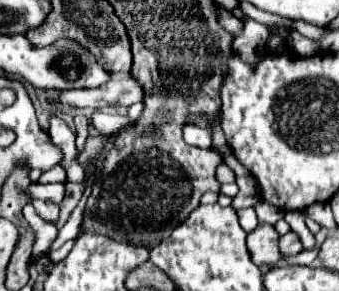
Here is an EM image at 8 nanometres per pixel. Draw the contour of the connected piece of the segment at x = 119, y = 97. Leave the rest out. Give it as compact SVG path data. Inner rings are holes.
M135 76L111 78L107 84L97 88L67 90L59 96L59 100L75 108L91 108L91 110L103 110L111 106L131 106L143 100L143 86Z

